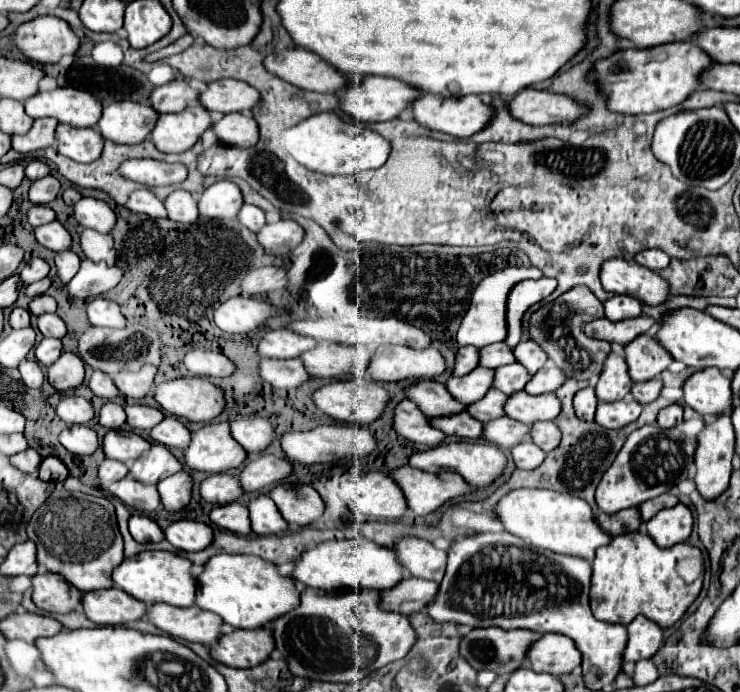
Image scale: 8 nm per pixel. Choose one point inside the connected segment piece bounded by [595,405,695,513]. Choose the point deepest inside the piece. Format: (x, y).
(652, 460)

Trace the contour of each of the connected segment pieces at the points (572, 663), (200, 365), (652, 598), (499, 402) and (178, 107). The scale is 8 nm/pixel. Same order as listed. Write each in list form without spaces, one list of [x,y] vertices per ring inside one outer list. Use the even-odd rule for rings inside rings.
[[[541,635],[527,651],[527,661],[537,673],[563,675],[581,665],[581,655],[569,637]]]
[[[193,349],[185,355],[183,359],[185,367],[189,373],[199,375],[199,377],[227,377],[233,373],[233,363],[215,351],[203,351],[203,349]]]
[[[641,531],[617,535],[609,545],[597,549],[590,580],[590,606],[593,615],[601,621],[627,625],[637,615],[645,615],[659,627],[677,623],[687,607],[697,599],[703,579],[685,583],[677,573],[677,563],[687,557],[701,557],[701,551],[689,543],[679,543],[661,549],[655,541]]]
[[[491,389],[491,391],[487,391],[487,395],[483,399],[467,405],[467,413],[471,417],[479,419],[481,423],[487,423],[487,421],[503,415],[505,399],[507,399],[507,395],[503,395],[499,389]]]
[[[175,79],[161,87],[155,87],[149,95],[149,101],[151,101],[151,105],[155,105],[157,113],[179,113],[187,105],[195,103],[197,95],[199,95],[199,91],[191,89],[187,85],[187,81]]]

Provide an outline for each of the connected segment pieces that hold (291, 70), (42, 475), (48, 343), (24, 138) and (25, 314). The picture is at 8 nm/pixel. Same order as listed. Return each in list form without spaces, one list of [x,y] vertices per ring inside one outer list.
[[[299,47],[267,55],[267,59],[263,59],[263,67],[299,89],[317,93],[339,93],[347,83],[343,75],[319,55]]]
[[[45,457],[39,465],[39,479],[43,481],[63,481],[67,473],[67,467],[57,457]]]
[[[45,337],[37,347],[35,347],[35,357],[41,365],[49,367],[57,357],[61,355],[61,341]]]
[[[35,119],[33,127],[25,135],[13,135],[11,145],[19,153],[31,153],[43,147],[55,145],[55,119]]]
[[[15,307],[9,315],[9,325],[13,329],[23,329],[23,327],[29,327],[29,311],[27,309],[21,309],[21,307]]]

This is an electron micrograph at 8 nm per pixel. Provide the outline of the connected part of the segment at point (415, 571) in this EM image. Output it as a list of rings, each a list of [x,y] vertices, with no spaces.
[[[405,535],[395,541],[391,549],[395,551],[395,557],[403,565],[403,569],[407,569],[413,577],[431,579],[435,583],[443,579],[447,553],[435,549],[429,541]]]

